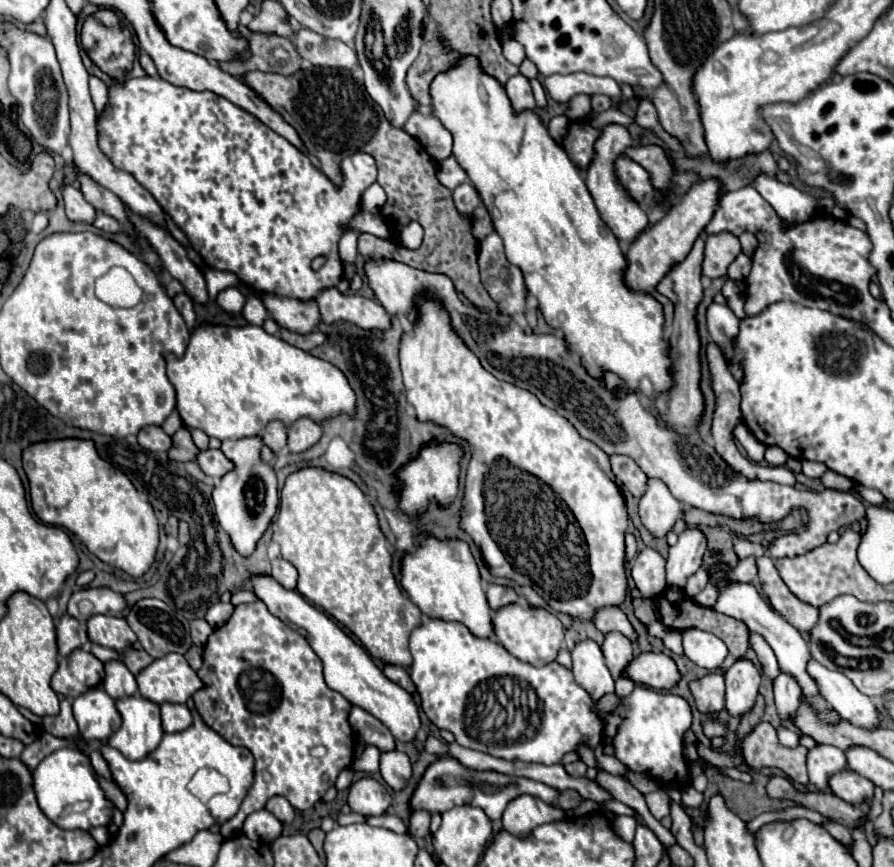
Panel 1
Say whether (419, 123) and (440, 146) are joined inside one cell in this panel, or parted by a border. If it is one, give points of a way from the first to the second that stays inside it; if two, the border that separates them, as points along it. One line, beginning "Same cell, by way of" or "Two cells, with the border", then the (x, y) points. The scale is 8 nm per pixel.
Same cell, by way of (431, 136)

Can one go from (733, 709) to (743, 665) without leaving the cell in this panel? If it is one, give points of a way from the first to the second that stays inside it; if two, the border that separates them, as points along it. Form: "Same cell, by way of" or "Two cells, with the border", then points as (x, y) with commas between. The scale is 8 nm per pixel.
Same cell, by way of (738, 704)

